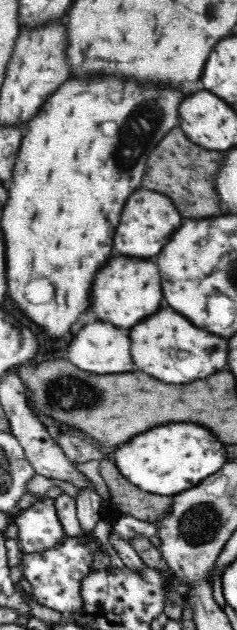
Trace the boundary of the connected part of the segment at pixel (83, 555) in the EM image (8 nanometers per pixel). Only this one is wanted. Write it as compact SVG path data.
M64 536L58 546L50 546L44 552L23 553L21 562L24 564L23 577L32 586L37 602L62 614L77 611L81 607L81 582L90 572L113 568L106 551L91 552L88 550L87 540L82 536Z

